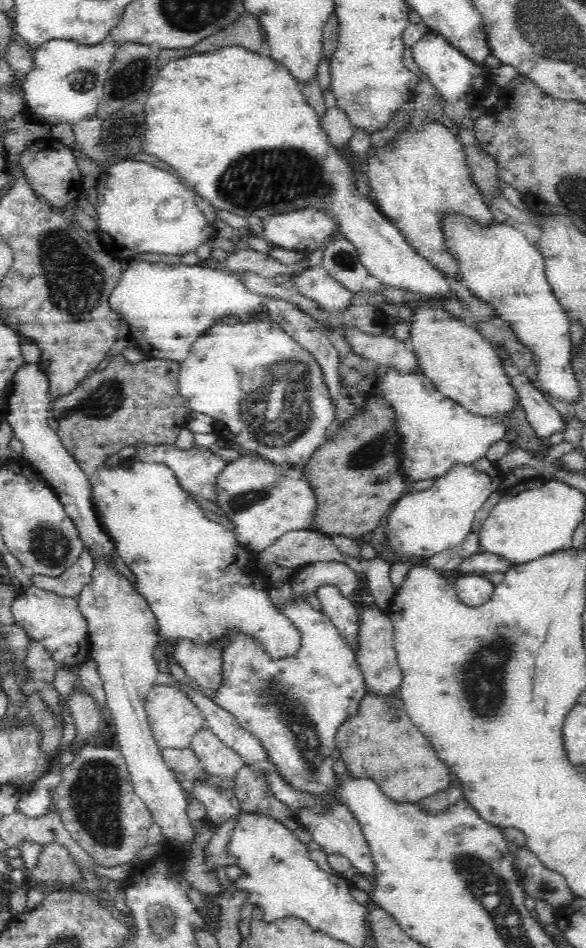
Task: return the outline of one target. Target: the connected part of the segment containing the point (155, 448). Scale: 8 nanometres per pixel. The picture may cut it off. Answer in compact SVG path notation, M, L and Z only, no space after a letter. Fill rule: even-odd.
M138 443L136 446L137 453L134 455L136 461L145 463L163 463L169 469L173 470L180 486L189 494L197 495L204 500L212 500L216 494L216 479L217 475L225 469L226 462L220 455L212 453L204 447L194 443L192 448L180 450L171 443L161 444L146 444Z

